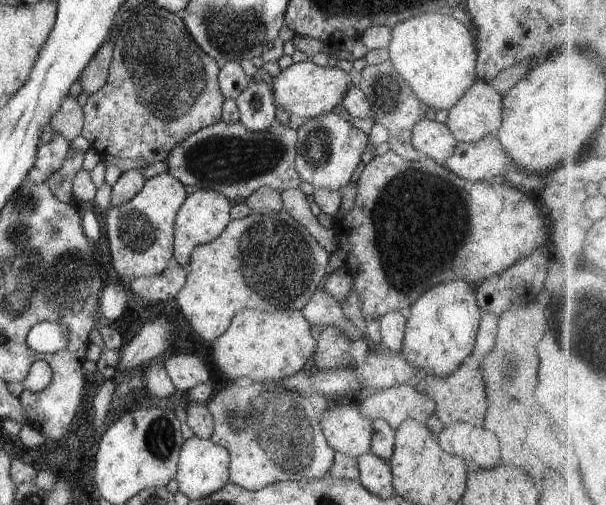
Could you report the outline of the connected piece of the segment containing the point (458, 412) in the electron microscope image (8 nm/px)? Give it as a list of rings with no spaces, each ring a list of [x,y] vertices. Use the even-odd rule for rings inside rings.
[[[460,365],[456,372],[450,376],[439,379],[428,373],[415,389],[426,396],[429,396],[435,402],[435,415],[440,419],[444,428],[455,423],[470,423],[476,426],[482,425],[482,420],[487,411],[487,396],[483,374],[479,368],[471,370],[467,365]]]

